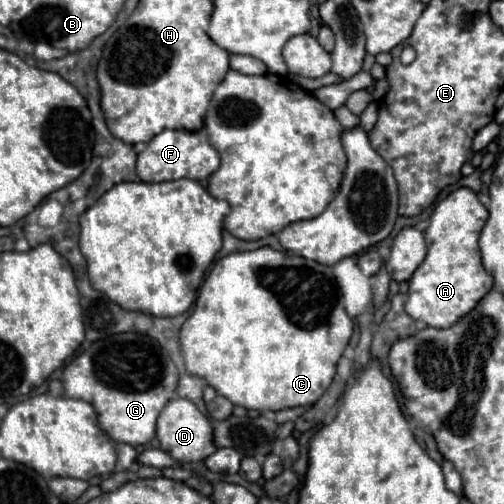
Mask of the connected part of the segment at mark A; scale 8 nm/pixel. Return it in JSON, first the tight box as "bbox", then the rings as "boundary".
{"bbox":[406,187,494,329],"boundary":[[[468,187],[452,191],[446,199],[442,199],[436,205],[436,209],[430,215],[430,225],[424,231],[424,239],[428,245],[426,259],[408,281],[410,289],[406,313],[412,319],[424,321],[430,327],[448,329],[458,319],[468,315],[478,305],[478,301],[492,291],[494,277],[486,273],[482,257],[478,253],[478,237],[482,225],[486,223],[486,217],[486,207]]]}

